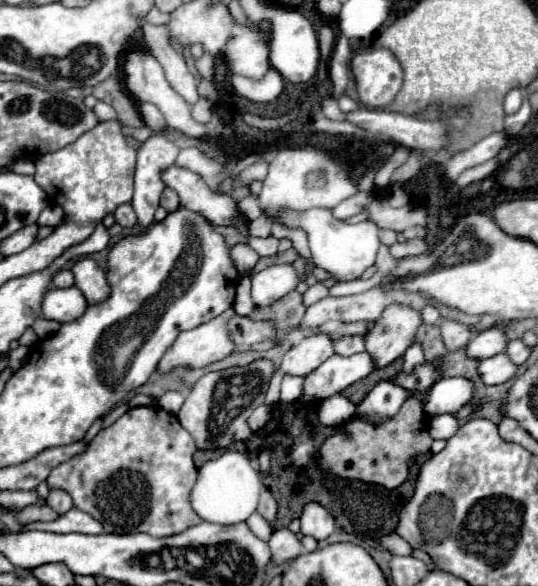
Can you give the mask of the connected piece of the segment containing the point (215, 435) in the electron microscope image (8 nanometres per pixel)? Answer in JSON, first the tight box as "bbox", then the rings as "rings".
{"bbox":[178,359,276,449],"rings":[[[256,359],[246,367],[230,367],[206,373],[198,379],[178,411],[178,421],[194,437],[198,449],[228,447],[232,441],[246,441],[252,437],[246,419],[258,405],[264,403],[268,383],[274,373],[276,369],[270,359]]]}

